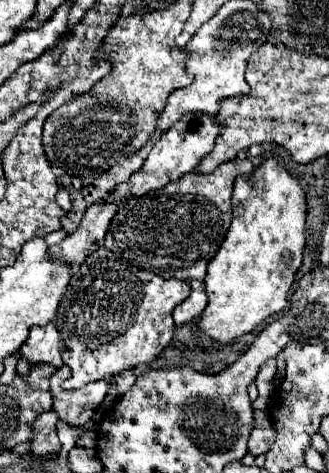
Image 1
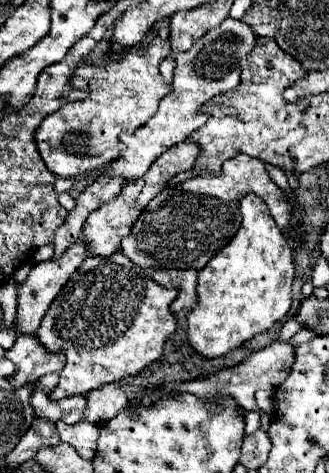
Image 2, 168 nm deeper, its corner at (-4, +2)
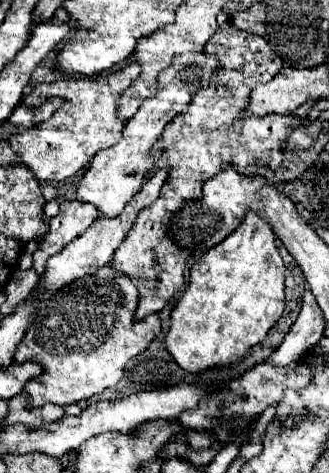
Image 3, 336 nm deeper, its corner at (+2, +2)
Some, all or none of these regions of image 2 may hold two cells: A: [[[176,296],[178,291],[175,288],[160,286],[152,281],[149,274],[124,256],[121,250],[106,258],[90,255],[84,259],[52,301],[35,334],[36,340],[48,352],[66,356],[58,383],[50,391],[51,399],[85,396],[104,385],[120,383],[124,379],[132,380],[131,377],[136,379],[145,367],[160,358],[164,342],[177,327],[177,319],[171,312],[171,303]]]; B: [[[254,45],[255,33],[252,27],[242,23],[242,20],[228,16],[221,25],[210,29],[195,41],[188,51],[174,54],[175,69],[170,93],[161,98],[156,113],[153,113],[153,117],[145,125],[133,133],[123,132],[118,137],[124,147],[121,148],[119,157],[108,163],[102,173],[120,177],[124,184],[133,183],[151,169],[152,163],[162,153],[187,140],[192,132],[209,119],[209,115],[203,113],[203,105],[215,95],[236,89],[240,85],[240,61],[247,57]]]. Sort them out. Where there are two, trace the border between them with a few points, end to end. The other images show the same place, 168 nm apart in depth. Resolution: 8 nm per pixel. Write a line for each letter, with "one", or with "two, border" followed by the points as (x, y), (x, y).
A: one
B: one

